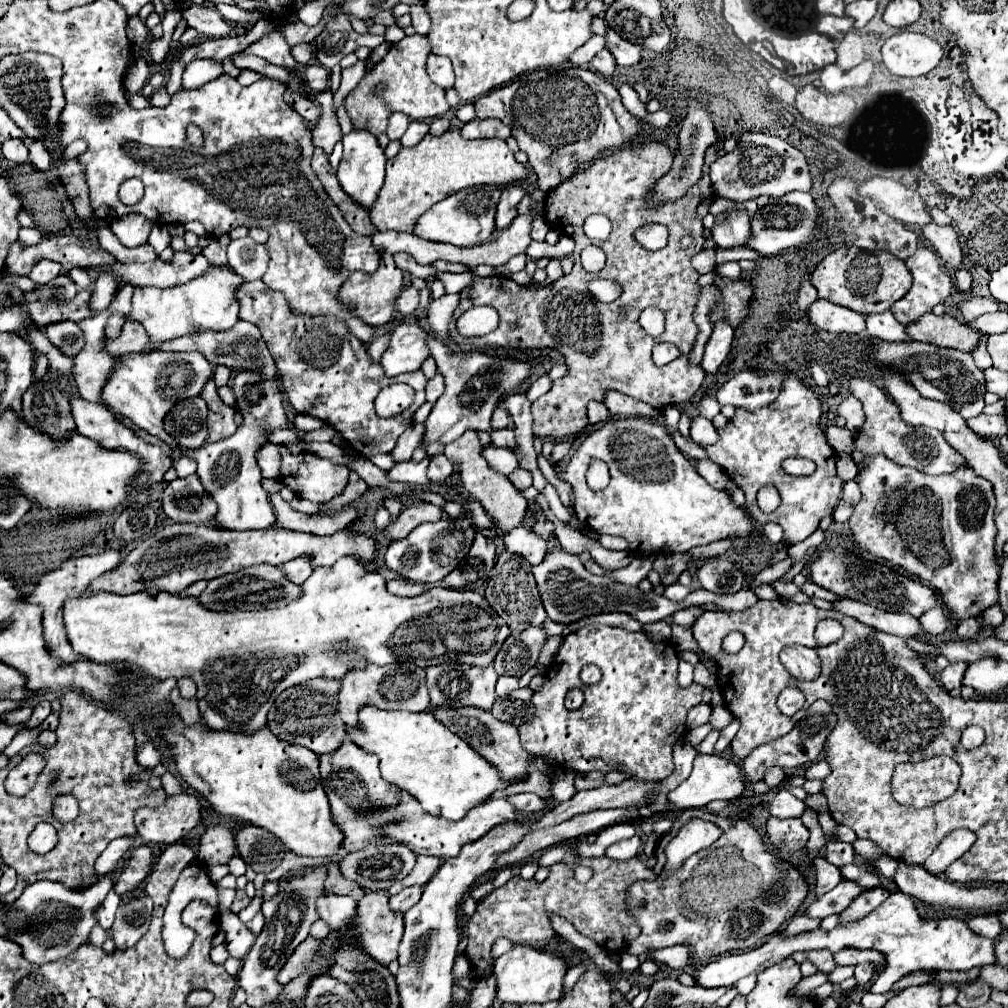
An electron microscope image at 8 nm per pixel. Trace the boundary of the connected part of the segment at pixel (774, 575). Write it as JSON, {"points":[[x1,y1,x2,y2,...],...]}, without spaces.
{"points":[[787,556,785,560,781,560,781,562,777,562,777,564,765,568,763,572,759,572,759,574,755,576,755,582,767,582,767,584,771,584,771,582,783,578,783,576,791,570,791,566,793,566,793,560]]}

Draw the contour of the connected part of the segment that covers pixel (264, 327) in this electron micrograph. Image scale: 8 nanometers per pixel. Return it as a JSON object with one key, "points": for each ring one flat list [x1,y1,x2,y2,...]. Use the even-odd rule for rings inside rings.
{"points":[[253,280,241,286,237,290,237,300,241,304,239,318,255,324,261,330,269,354,273,356,281,374,289,402,299,414,309,414,323,420,327,426,339,432,357,454,365,458,389,454,395,448,397,438,411,426,415,410,425,402,427,378,421,370,399,374,395,380,387,378,381,370,381,364,369,360,367,348,363,350,363,356,355,356,349,340,351,332,345,322,337,318,293,314,285,296,267,288,263,280],[393,382,405,382,413,386,415,400,405,412,393,418,379,418,375,414,373,400,383,386]]}

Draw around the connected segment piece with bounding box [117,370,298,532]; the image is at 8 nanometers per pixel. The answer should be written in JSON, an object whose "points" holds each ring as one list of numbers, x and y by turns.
{"points":[[243,370,243,372,239,372,239,374,233,378,233,394,235,394,235,398,237,398,237,410,243,414,243,424,237,428,237,432,235,432,233,436,229,436,229,438,225,438,225,440,221,440,221,442,215,442,215,444,205,444,205,446,201,446,201,448,197,448,197,450,185,450,185,448,181,448,181,450,171,452,167,444,163,444,163,442,157,440,155,436,143,434,143,430,139,430,137,426,133,426,133,422,129,422,129,418,117,416,117,420,123,422,125,426,131,426,143,440,161,446,171,458,177,458,179,454,187,454,189,458,193,458,193,460,199,464,197,476,201,478,201,484,205,486,205,490,209,490,209,496,217,502,217,514,215,514,215,518,213,518,213,522,215,522,217,528,223,528,223,530,239,530,239,532,241,532,241,530,265,530,265,528,271,528,271,526,275,524,275,512,273,512,273,504,271,504,267,492,265,492,263,486,261,486,261,470,259,470,259,466,257,466,255,454,257,454,259,446,267,442,267,436,265,436,267,430,279,428,279,426,283,426,283,428,290,429,294,432,298,432,298,429,296,427,287,426,287,416,285,416,285,410,283,410,283,404,281,404,281,402,283,402,283,396,281,396,279,380,277,380,277,378,265,378,265,376,259,374,259,372,245,372,245,370]]}

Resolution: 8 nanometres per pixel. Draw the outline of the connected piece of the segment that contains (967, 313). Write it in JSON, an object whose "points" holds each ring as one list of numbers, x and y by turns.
{"points":[[973,296,961,304,961,314,967,322,971,322,973,318,977,318,981,314,989,314,989,312,997,312,997,310,999,310,999,304,985,296]]}

